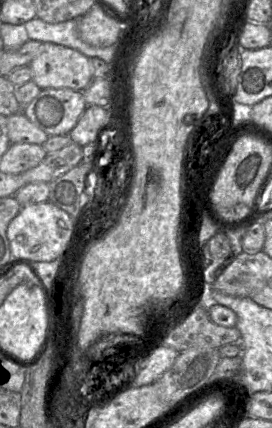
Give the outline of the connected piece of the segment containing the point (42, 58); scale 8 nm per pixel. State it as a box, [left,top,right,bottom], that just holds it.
[29,42,93,90]

